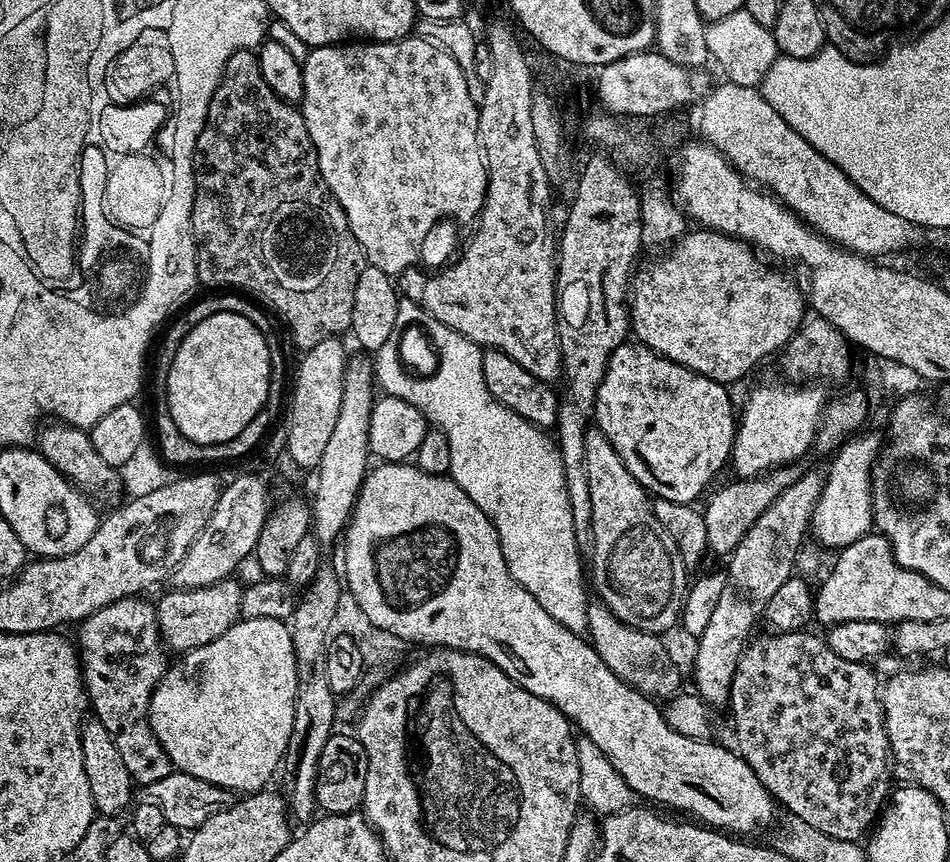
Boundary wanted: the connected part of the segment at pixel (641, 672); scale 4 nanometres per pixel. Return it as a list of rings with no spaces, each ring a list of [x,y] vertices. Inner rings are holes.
[[[592,602],[588,606],[586,636],[602,662],[610,666],[619,680],[624,680],[631,688],[637,688],[642,695],[649,698],[671,698],[681,691],[680,672],[672,665],[659,635],[626,626],[626,622],[619,620],[605,604]]]

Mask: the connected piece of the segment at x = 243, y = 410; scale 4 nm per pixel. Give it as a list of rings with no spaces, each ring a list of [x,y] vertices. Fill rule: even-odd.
[[[211,314],[186,334],[174,354],[166,378],[170,416],[190,442],[228,443],[265,411],[271,379],[271,350],[258,327],[240,314]]]

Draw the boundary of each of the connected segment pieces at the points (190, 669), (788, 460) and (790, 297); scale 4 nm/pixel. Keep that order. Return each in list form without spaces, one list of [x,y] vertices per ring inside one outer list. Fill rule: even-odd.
[[[267,616],[257,620],[237,620],[222,638],[214,638],[206,646],[198,646],[194,650],[183,653],[180,660],[171,665],[168,671],[164,673],[160,684],[154,690],[150,698],[148,707],[148,721],[162,750],[166,750],[168,757],[172,759],[172,766],[175,771],[194,774],[194,778],[202,778],[202,782],[216,784],[220,788],[226,788],[236,794],[251,794],[259,792],[265,787],[264,784],[272,775],[277,775],[284,759],[284,751],[290,742],[290,730],[294,726],[294,698],[296,697],[296,659],[294,658],[294,646],[292,645],[292,633],[289,625],[283,620],[275,620]]]
[[[784,382],[788,384],[760,384],[748,396],[744,409],[739,409],[736,436],[732,440],[732,454],[730,468],[736,471],[740,478],[759,476],[765,472],[771,472],[773,468],[791,465],[809,447],[813,447],[816,438],[816,427],[820,424],[820,413],[824,410],[826,395],[823,387],[801,386],[796,382]]]
[[[711,230],[685,231],[684,235],[667,249],[666,254],[660,254],[653,264],[648,264],[644,269],[635,273],[630,284],[630,332],[639,343],[645,344],[650,350],[654,350],[659,356],[665,356],[676,364],[686,366],[698,374],[702,374],[711,380],[725,386],[732,386],[735,380],[740,380],[759,360],[767,358],[771,352],[779,353],[784,345],[791,340],[796,329],[800,327],[801,320],[806,315],[806,296],[800,288],[788,276],[783,276],[780,272],[775,272],[772,268],[760,264],[757,253],[751,244],[736,239],[735,236],[724,236],[720,232]]]

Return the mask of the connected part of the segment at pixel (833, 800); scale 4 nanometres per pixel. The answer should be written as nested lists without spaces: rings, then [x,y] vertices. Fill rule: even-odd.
[[[808,630],[794,632],[772,632],[768,636],[760,636],[745,647],[737,662],[736,669],[730,677],[732,693],[727,693],[726,700],[732,703],[732,728],[736,731],[735,751],[758,774],[758,782],[766,786],[773,801],[786,808],[789,813],[802,818],[809,826],[828,834],[832,838],[859,841],[873,827],[874,821],[879,817],[889,795],[888,772],[890,776],[890,753],[888,751],[888,731],[884,725],[884,707],[880,701],[882,691],[881,681],[871,672],[867,663],[855,664],[846,658],[838,658],[834,650],[823,639],[811,636]]]

